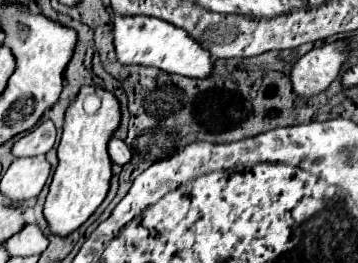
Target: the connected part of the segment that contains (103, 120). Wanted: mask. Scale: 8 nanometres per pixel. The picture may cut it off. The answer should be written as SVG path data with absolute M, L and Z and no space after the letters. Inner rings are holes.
M93 86L81 88L75 102L67 108L63 136L57 146L59 166L53 174L49 194L43 206L43 216L49 224L49 230L55 236L65 238L71 232L75 232L105 200L111 180L111 158L107 154L107 142L117 130L117 126L119 126L119 102L111 92L103 88ZM89 94L97 94L101 98L101 108L95 114L87 114L83 110L83 100Z

